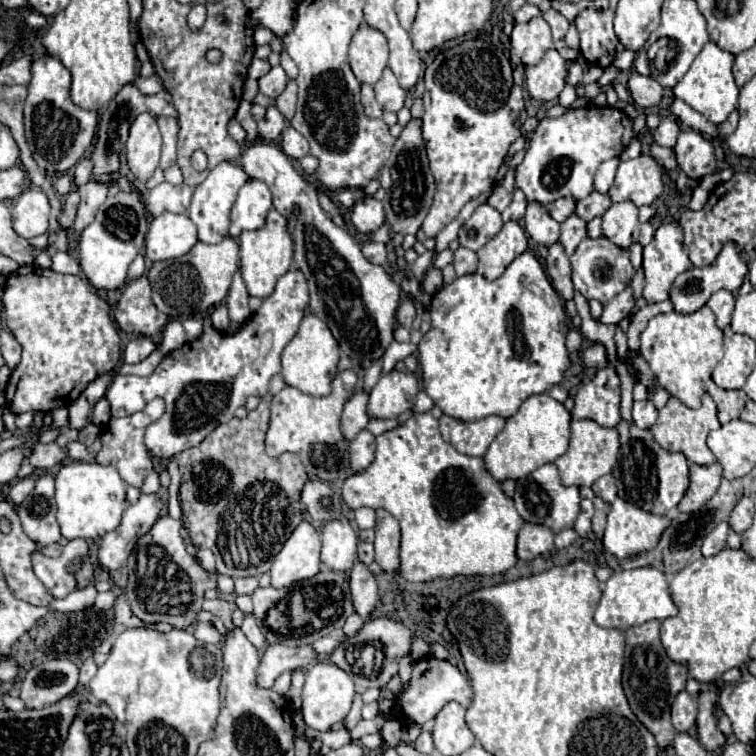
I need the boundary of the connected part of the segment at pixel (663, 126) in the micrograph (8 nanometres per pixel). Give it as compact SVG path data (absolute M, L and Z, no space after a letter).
M662 117L660 125L654 131L654 141L662 147L674 147L678 133L680 133L678 121L674 117Z

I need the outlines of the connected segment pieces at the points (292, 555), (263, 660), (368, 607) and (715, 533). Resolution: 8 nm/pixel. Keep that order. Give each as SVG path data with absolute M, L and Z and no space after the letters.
M302 521L288 537L282 551L274 557L270 569L272 587L282 589L290 583L310 579L318 571L320 571L320 535L312 527L312 523Z
M268 645L266 651L260 657L260 667L258 667L258 685L264 689L270 689L278 675L284 671L294 671L294 669L304 669L312 665L316 659L316 653L310 645L304 647L288 647L288 645Z
M360 561L350 571L350 587L356 613L366 619L378 601L378 589L372 571Z
M728 523L716 525L716 527L706 535L706 539L704 539L704 543L702 543L702 555L704 555L704 557L712 557L712 555L720 553L720 551L726 547L726 535L728 535L728 531L730 531Z

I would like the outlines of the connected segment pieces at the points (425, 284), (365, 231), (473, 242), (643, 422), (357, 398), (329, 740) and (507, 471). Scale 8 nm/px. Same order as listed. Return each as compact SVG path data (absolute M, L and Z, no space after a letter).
M432 267L432 269L424 275L424 279L422 279L422 289L424 289L426 293L434 295L440 287L442 287L442 273L440 273L440 269L434 269L434 267Z
M374 197L360 199L352 209L352 223L360 235L372 235L378 227L386 223L382 203Z
M480 205L474 215L462 225L460 229L460 245L472 251L478 251L484 243L488 243L500 229L502 229L504 221L500 211L496 211L490 205Z
M644 399L644 401L634 401L634 411L632 411L632 417L634 417L634 423L642 429L650 429L656 421L656 407L650 399Z
M356 391L352 395L352 399L344 405L344 411L342 411L342 433L348 441L352 441L358 433L358 429L364 429L370 421L368 417L368 411L366 411L366 405L368 405L368 391Z
M346 729L340 731L328 731L328 733L320 733L322 735L322 745L328 749L340 749L350 741L350 733Z
M548 393L528 397L516 415L506 421L506 427L498 433L498 437L488 447L484 461L486 469L494 479L520 479L526 473L532 473L540 465L556 461L562 453L566 453L570 443L570 411Z

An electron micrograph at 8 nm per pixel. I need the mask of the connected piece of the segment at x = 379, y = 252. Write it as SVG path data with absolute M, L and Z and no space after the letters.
M364 243L362 253L370 263L386 265L386 245L384 243Z

